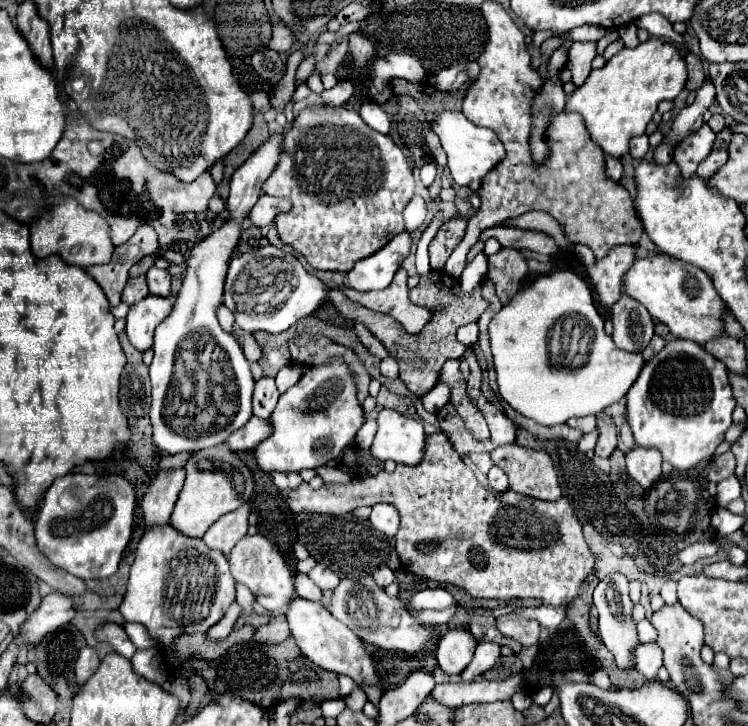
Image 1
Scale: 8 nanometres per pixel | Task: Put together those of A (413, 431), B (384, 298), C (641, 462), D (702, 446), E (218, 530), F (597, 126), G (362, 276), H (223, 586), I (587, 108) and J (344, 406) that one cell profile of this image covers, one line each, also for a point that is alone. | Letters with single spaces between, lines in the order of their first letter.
A
B
C
D
E
F I
G
H
J

